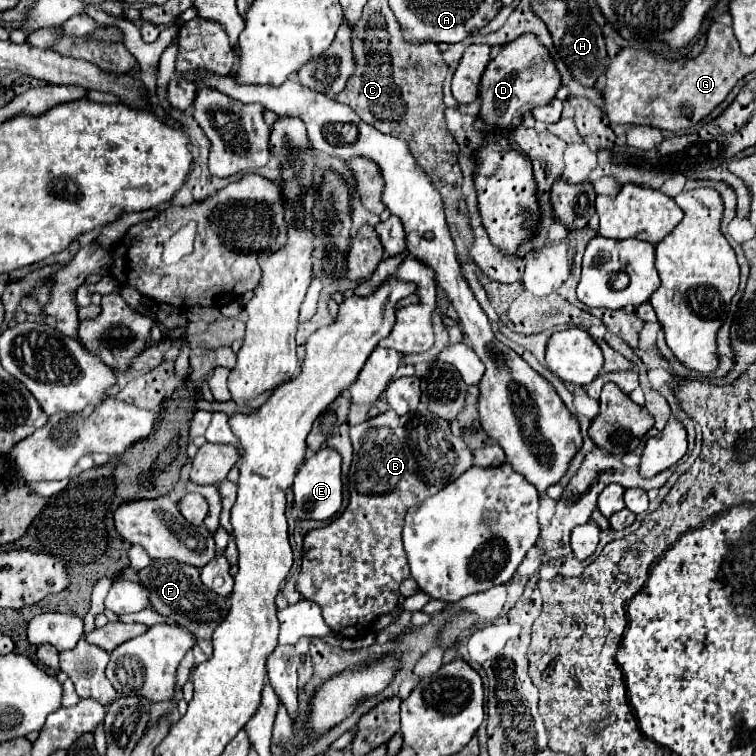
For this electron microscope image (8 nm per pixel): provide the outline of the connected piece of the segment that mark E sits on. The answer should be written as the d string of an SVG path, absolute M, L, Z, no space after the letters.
M322 447L318 453L314 453L312 457L308 457L296 477L294 477L294 505L300 509L300 519L330 519L332 515L336 515L336 511L342 505L342 475L340 475L340 467L342 467L342 457L336 449L332 447Z

